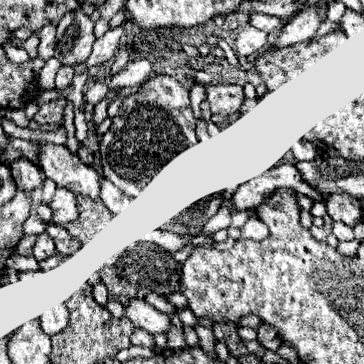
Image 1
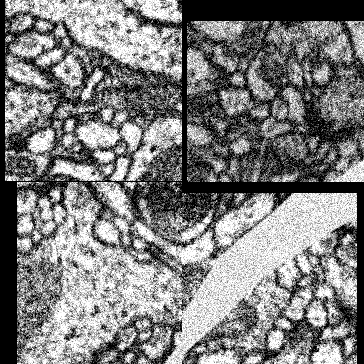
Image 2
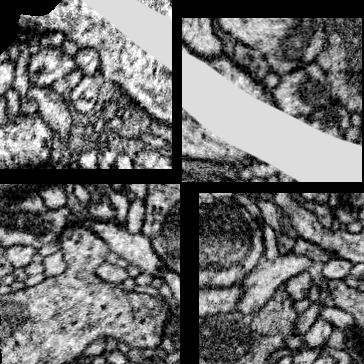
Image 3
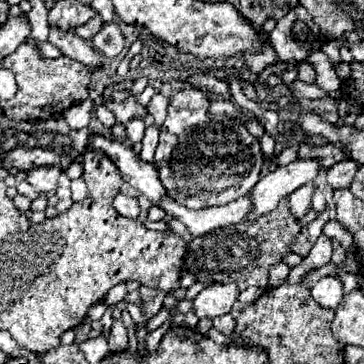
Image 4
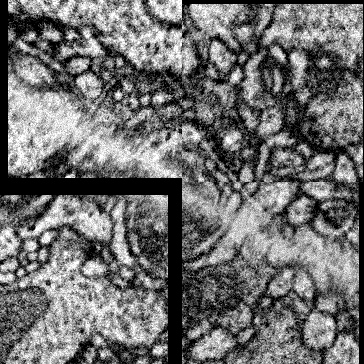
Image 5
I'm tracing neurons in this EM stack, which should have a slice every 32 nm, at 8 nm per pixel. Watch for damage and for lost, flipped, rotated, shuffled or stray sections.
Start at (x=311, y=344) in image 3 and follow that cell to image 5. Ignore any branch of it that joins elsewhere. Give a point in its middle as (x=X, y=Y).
(x=302, y=283)

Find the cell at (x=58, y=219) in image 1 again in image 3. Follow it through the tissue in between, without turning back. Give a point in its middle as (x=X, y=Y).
(x=298, y=287)

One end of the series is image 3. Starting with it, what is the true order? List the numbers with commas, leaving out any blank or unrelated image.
3, 4, 2, 1, 5

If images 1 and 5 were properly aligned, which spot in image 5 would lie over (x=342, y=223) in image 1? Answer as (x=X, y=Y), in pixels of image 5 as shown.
(x=8, y=258)

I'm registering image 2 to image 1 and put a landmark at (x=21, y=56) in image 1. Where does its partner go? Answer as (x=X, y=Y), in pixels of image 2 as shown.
(x=316, y=74)

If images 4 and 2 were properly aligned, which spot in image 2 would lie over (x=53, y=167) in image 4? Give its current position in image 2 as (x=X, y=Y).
(x=32, y=190)

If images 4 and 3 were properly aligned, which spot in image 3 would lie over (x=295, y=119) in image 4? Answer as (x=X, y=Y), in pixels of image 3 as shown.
(x=292, y=216)

